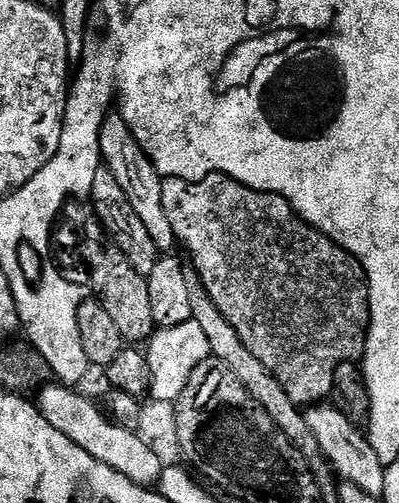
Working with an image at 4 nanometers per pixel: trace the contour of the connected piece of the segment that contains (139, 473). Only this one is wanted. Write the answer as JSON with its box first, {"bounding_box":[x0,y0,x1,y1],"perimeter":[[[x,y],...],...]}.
{"bounding_box":[38,386,166,486],"perimeter":[[[46,386],[40,390],[38,407],[46,422],[54,426],[54,430],[66,434],[70,442],[82,446],[82,450],[89,452],[98,462],[118,470],[118,474],[130,478],[135,484],[156,486],[161,483],[166,472],[166,464],[144,436],[135,436],[137,433],[133,429],[113,422],[103,411],[100,413],[86,397],[76,393],[79,391],[68,386],[52,387]]]}

